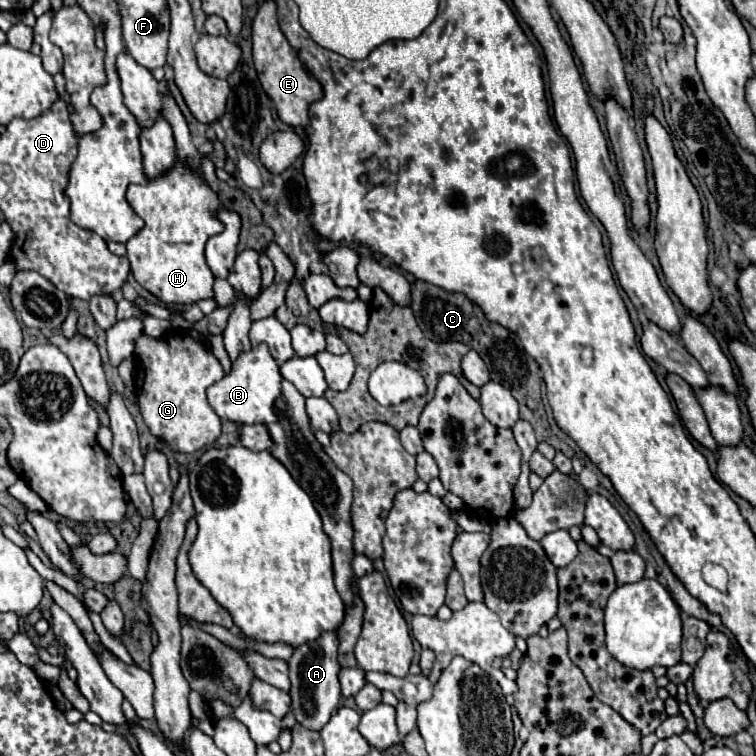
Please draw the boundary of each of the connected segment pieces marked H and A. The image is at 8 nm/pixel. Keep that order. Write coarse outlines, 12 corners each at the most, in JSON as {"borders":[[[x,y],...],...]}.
{"borders":[[[176,161],[130,185],[146,223],[134,279],[166,305],[214,297],[204,245],[224,225],[202,173]],[[336,633],[294,649],[290,711],[322,731],[340,701]]]}

